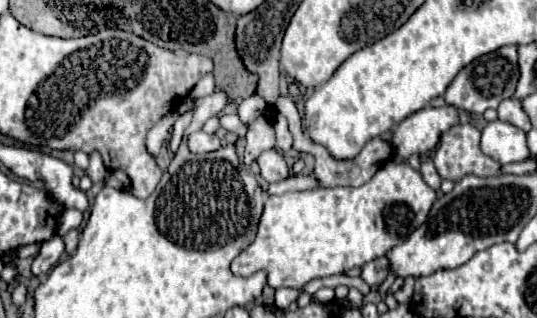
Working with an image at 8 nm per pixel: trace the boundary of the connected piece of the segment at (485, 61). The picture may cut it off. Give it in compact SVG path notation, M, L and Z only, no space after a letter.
M502 46L496 52L490 52L470 62L468 66L464 66L448 86L444 100L450 106L456 106L458 110L464 110L470 114L484 114L488 108L498 108L502 100L514 96L518 78L520 78L520 68L518 68L516 46Z

